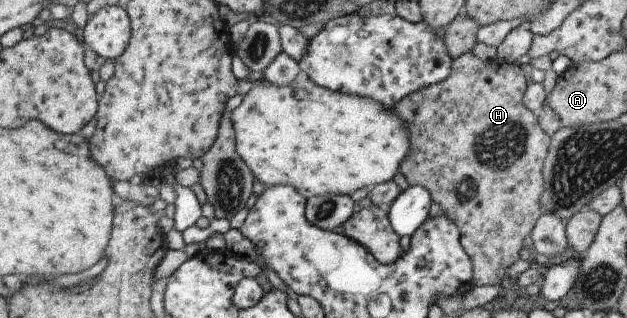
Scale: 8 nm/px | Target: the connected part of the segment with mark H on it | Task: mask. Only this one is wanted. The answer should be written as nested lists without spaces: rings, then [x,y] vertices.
[[[467,51],[456,56],[451,61],[451,70],[444,81],[437,84],[420,88],[411,94],[405,95],[399,102],[392,107],[393,114],[405,122],[407,126],[407,154],[402,161],[402,172],[406,174],[408,185],[418,185],[428,190],[429,196],[434,203],[438,203],[443,214],[456,225],[459,231],[459,242],[463,250],[471,261],[471,283],[476,287],[482,285],[500,285],[499,281],[504,275],[504,269],[510,267],[519,257],[522,239],[531,233],[532,226],[536,223],[541,214],[539,199],[543,190],[541,178],[542,162],[547,154],[549,137],[540,129],[537,116],[529,109],[524,107],[522,96],[526,87],[524,73],[517,62],[506,62],[500,60],[490,60],[484,62]]]

